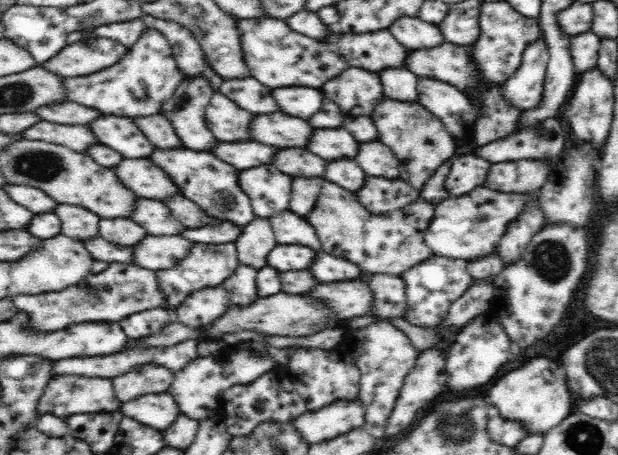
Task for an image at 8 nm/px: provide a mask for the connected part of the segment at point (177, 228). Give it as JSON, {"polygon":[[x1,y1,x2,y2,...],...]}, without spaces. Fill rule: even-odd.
{"polygon":[[138,199,130,219,142,225,150,235,180,236,185,228,182,222,179,222,172,212,162,205,162,201,154,201,154,199]]}

